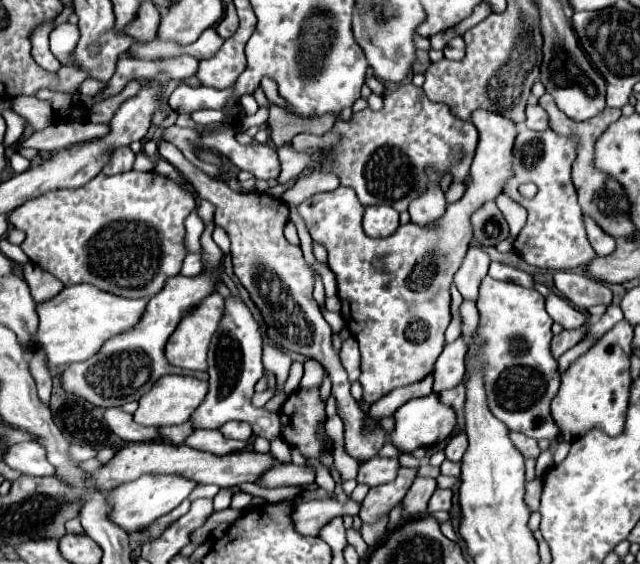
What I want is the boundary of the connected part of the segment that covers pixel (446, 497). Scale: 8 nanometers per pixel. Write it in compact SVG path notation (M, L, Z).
M437 488L435 492L433 492L433 496L431 496L431 500L429 500L429 512L435 512L435 510L445 510L445 512L449 512L449 508L451 508L451 498L453 498L453 492L451 490L441 490L441 488Z

